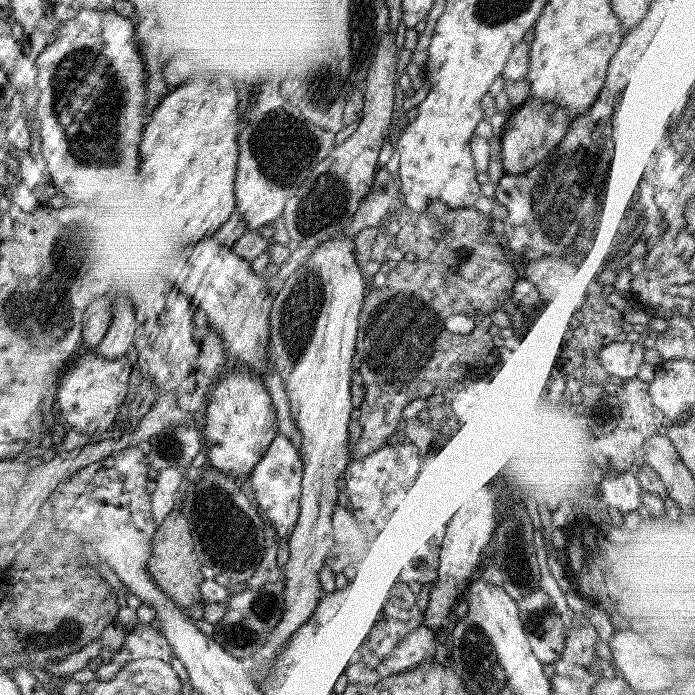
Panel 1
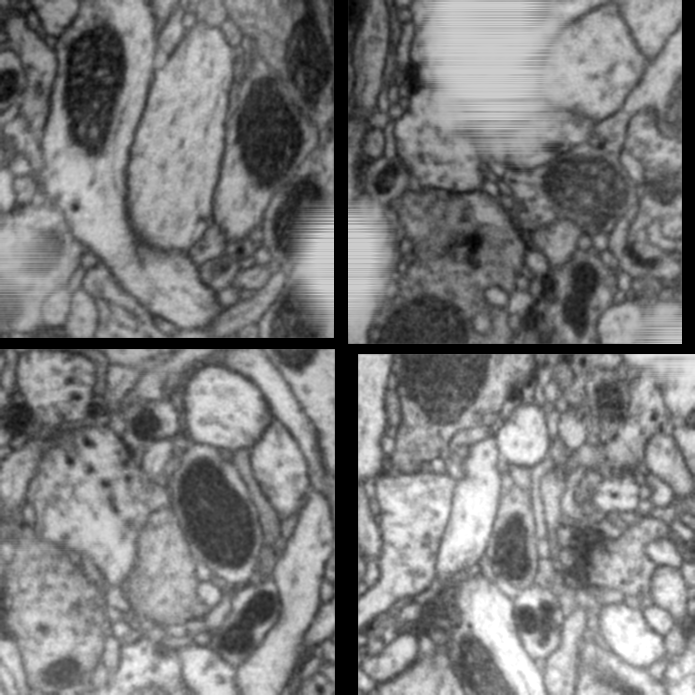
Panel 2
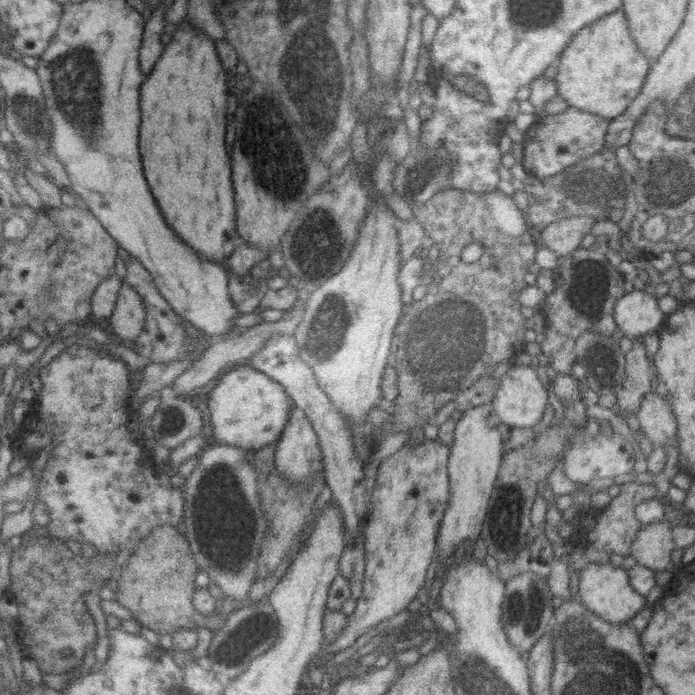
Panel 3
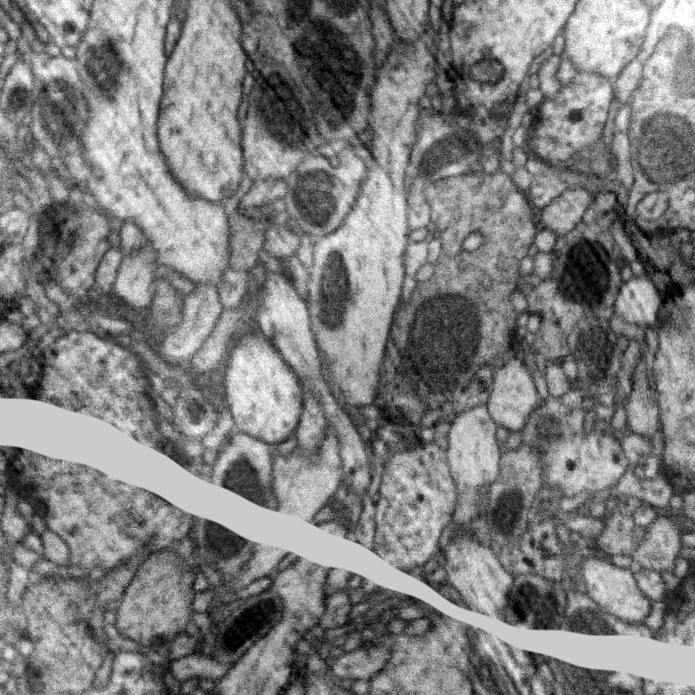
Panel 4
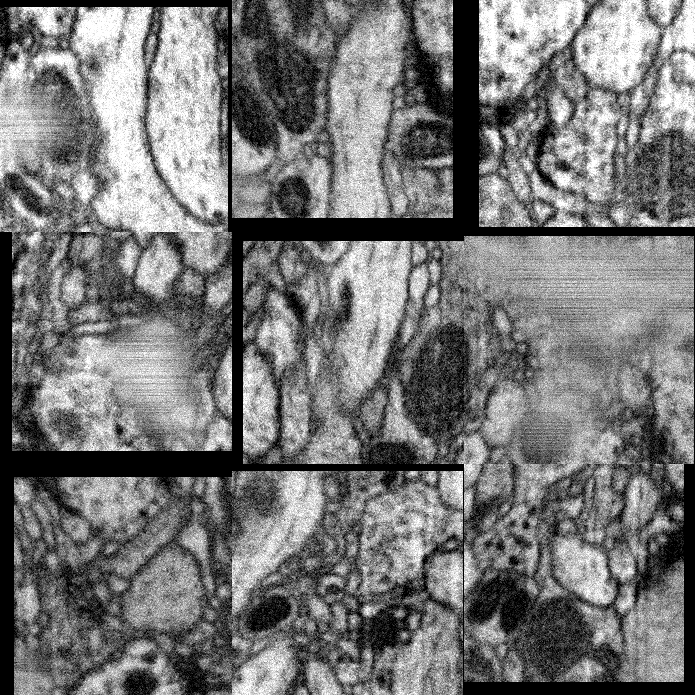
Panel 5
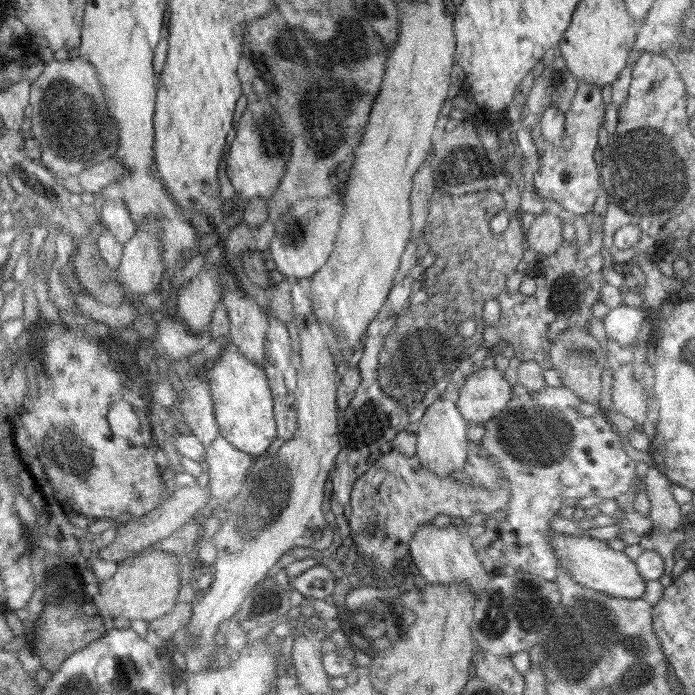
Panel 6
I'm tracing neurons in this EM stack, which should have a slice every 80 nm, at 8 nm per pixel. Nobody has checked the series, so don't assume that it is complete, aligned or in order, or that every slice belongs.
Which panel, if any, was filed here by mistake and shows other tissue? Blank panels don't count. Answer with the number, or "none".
none

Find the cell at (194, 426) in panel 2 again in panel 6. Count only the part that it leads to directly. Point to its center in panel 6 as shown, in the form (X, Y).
(245, 405)

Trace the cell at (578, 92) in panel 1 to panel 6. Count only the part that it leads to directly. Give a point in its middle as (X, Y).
(596, 45)

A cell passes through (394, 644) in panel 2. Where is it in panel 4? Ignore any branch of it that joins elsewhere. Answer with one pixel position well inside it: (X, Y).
(362, 664)

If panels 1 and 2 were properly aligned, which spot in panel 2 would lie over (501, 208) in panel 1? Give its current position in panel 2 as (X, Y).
(507, 191)

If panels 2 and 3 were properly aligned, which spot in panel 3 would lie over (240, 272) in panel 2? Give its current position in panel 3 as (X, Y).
(272, 294)

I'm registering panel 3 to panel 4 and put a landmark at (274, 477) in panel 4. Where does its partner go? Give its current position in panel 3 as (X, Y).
(254, 486)

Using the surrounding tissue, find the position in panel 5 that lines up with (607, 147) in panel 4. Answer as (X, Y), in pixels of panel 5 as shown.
(613, 177)

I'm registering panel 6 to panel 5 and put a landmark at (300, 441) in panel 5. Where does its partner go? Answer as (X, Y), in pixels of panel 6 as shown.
(294, 437)

